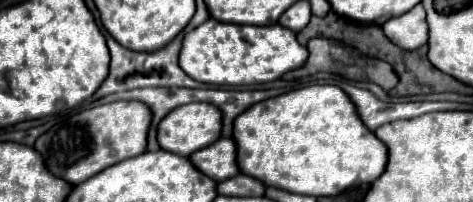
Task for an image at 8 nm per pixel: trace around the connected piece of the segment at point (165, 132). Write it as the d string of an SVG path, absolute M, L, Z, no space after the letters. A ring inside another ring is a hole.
M190 102L182 108L174 108L174 112L168 112L162 122L158 124L158 144L162 150L190 156L198 148L206 148L214 140L218 140L222 128L222 114L218 108L214 108L208 102Z

